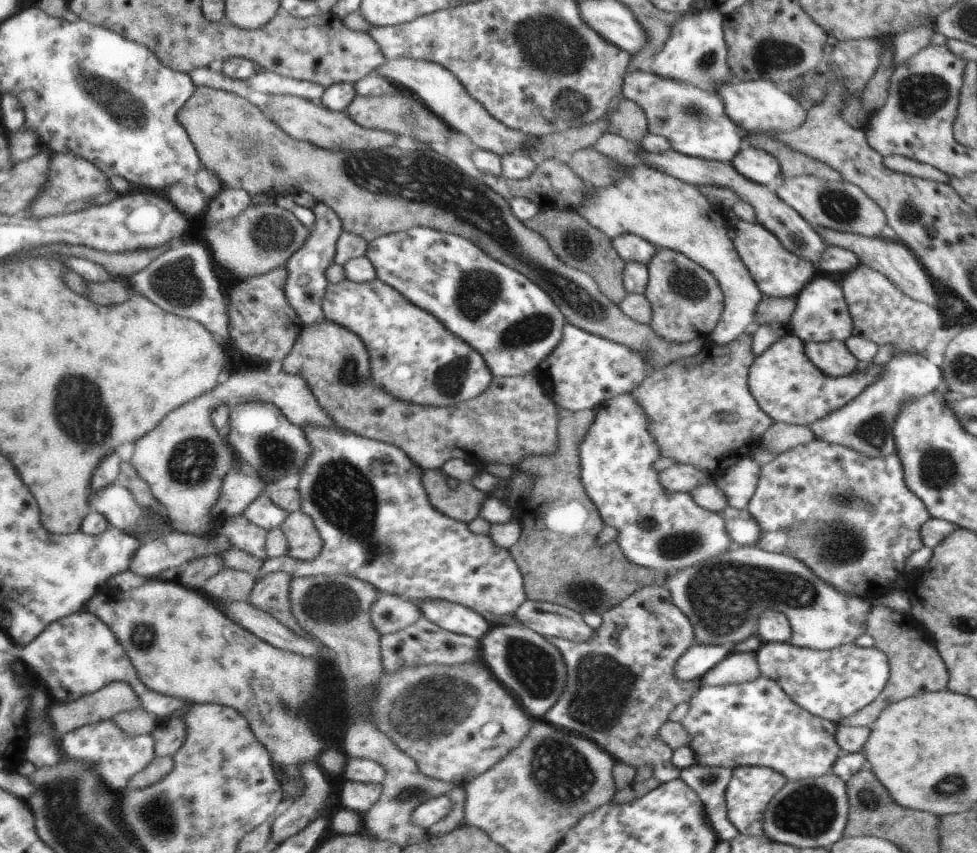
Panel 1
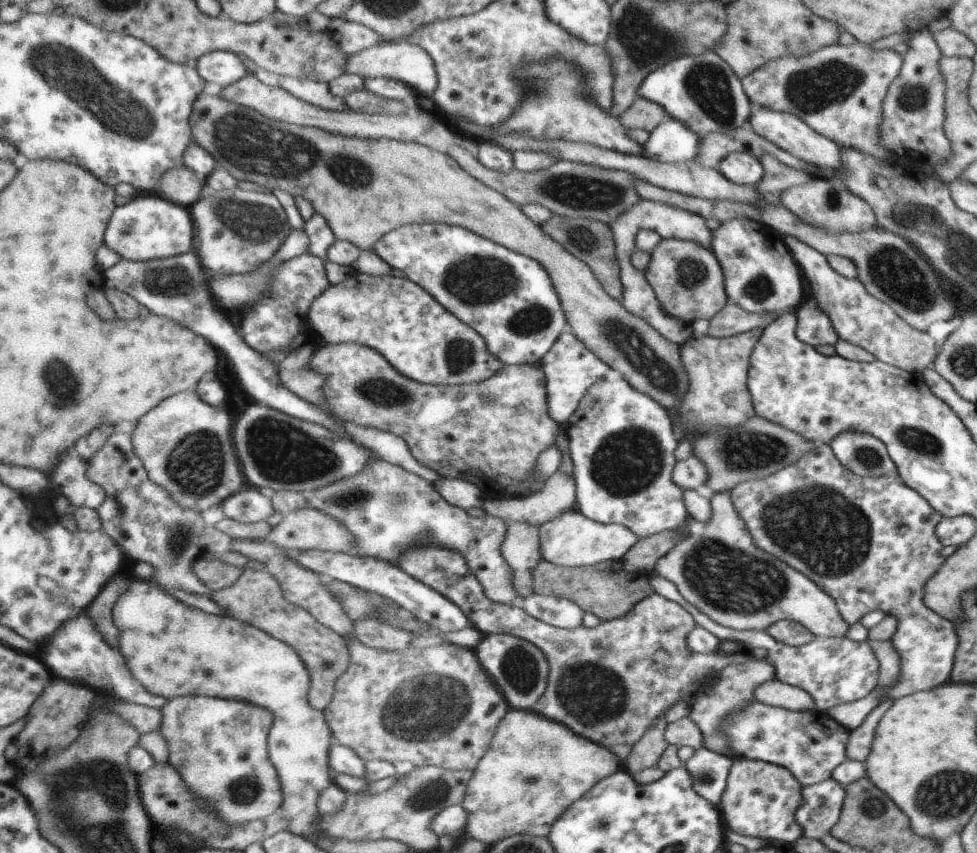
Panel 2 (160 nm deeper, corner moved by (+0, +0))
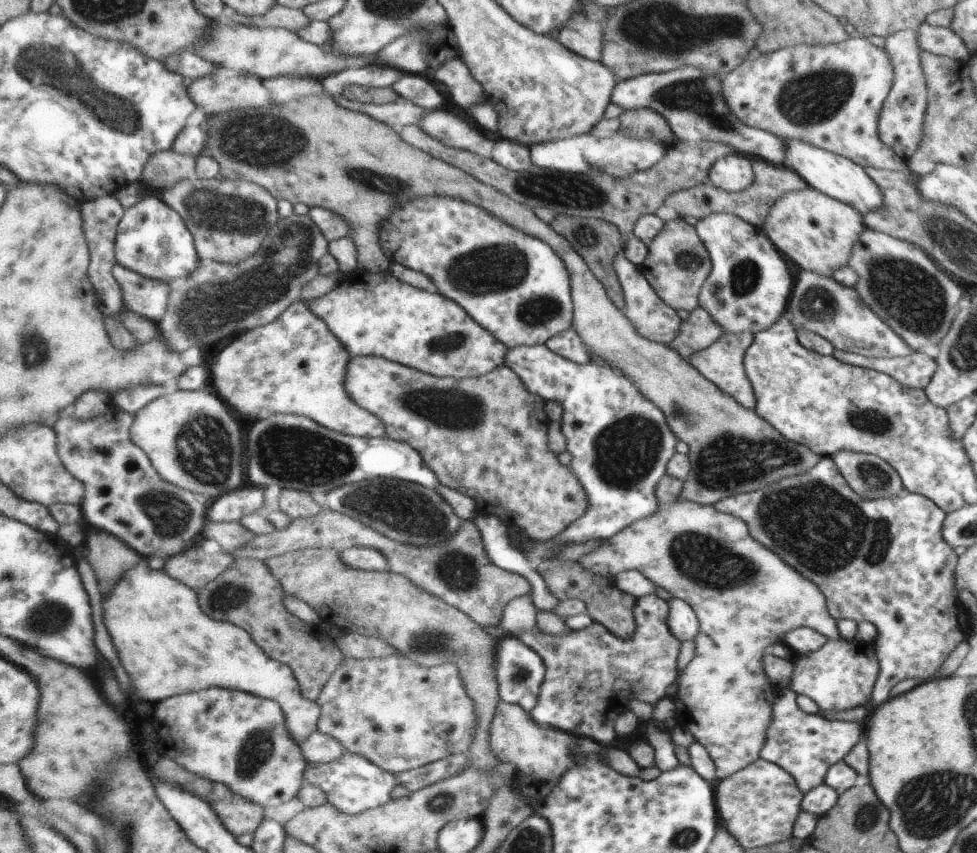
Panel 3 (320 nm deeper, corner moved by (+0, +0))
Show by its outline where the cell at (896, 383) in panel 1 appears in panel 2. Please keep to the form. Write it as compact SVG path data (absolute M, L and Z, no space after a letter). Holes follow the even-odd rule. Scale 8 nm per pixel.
M845 431L829 444L830 451L851 472L860 477L897 477L894 462L885 446L871 435Z

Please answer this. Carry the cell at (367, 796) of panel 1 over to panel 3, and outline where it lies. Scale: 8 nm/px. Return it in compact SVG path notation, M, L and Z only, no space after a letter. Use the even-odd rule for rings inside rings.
M321 728L309 735L300 747L309 763L329 762L339 758L345 751L344 746L334 736Z

